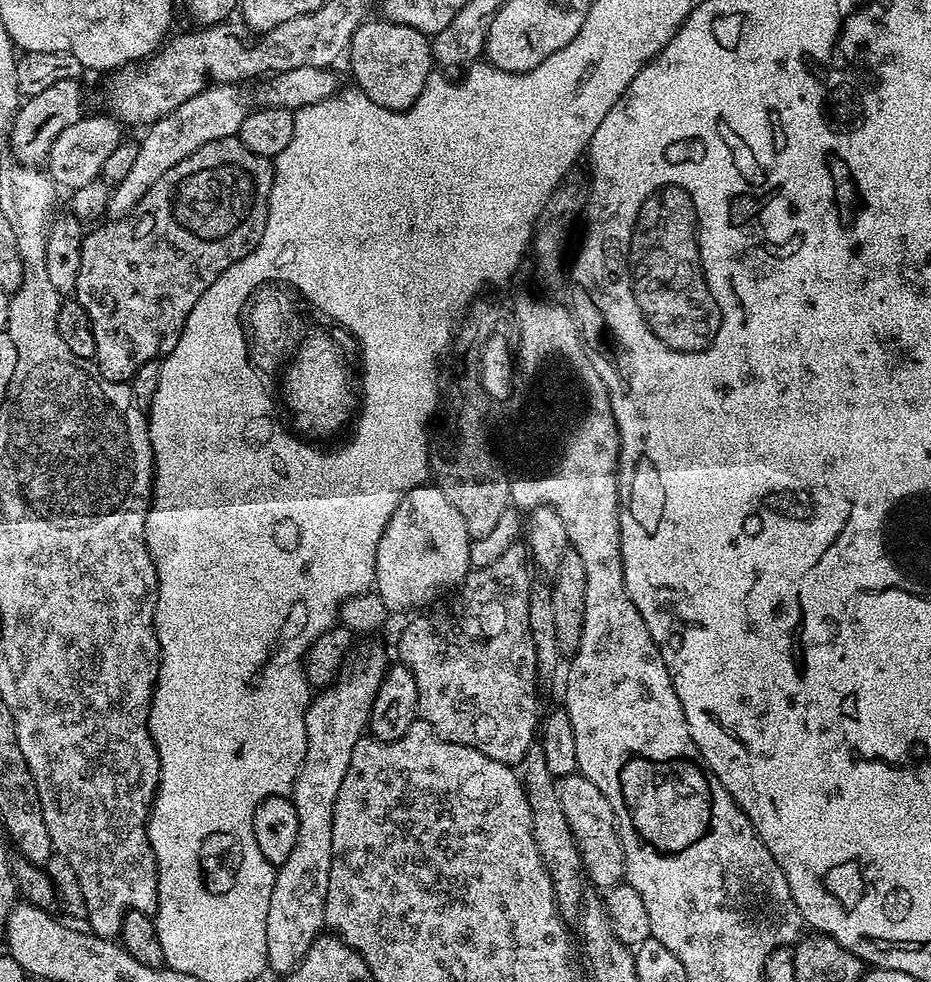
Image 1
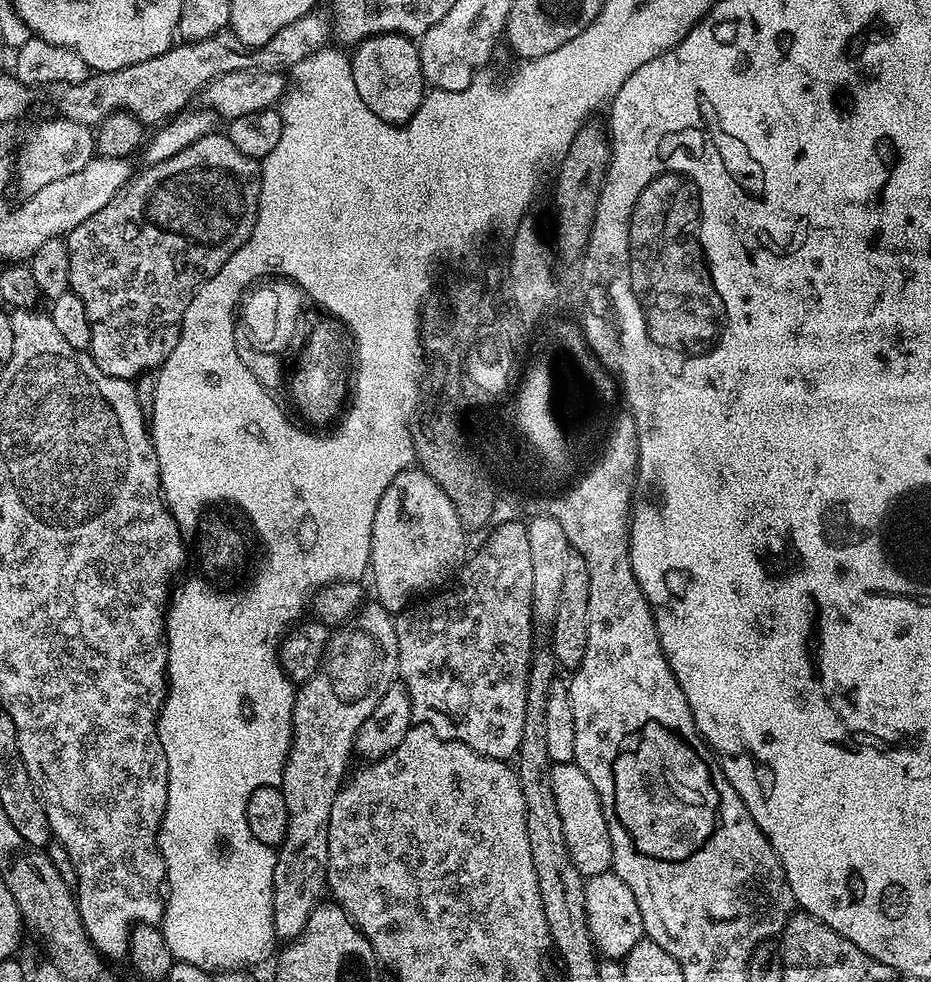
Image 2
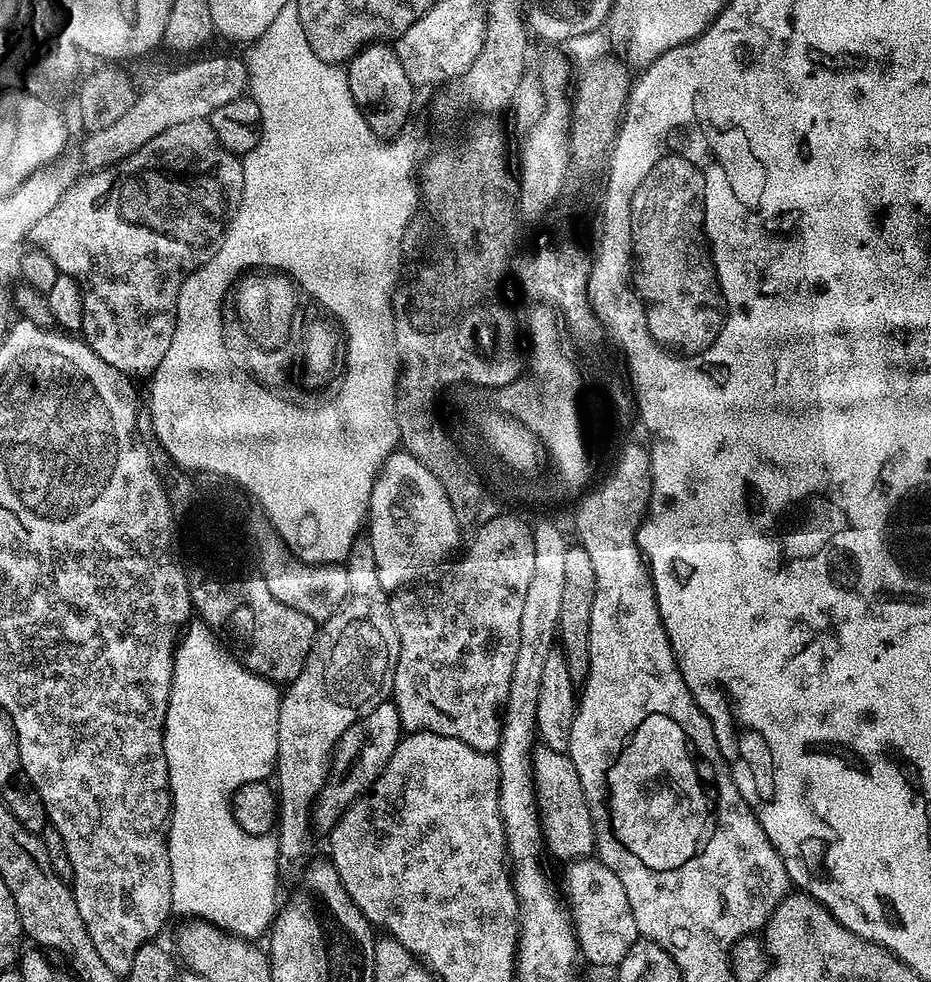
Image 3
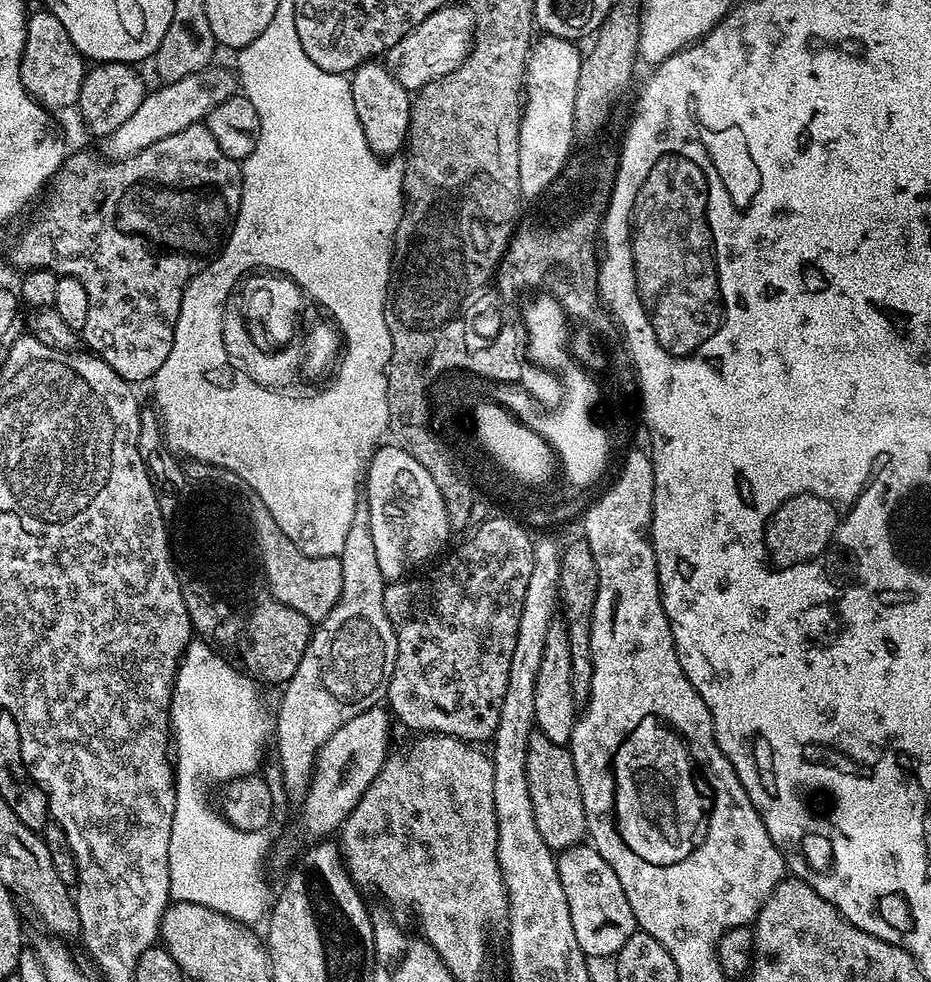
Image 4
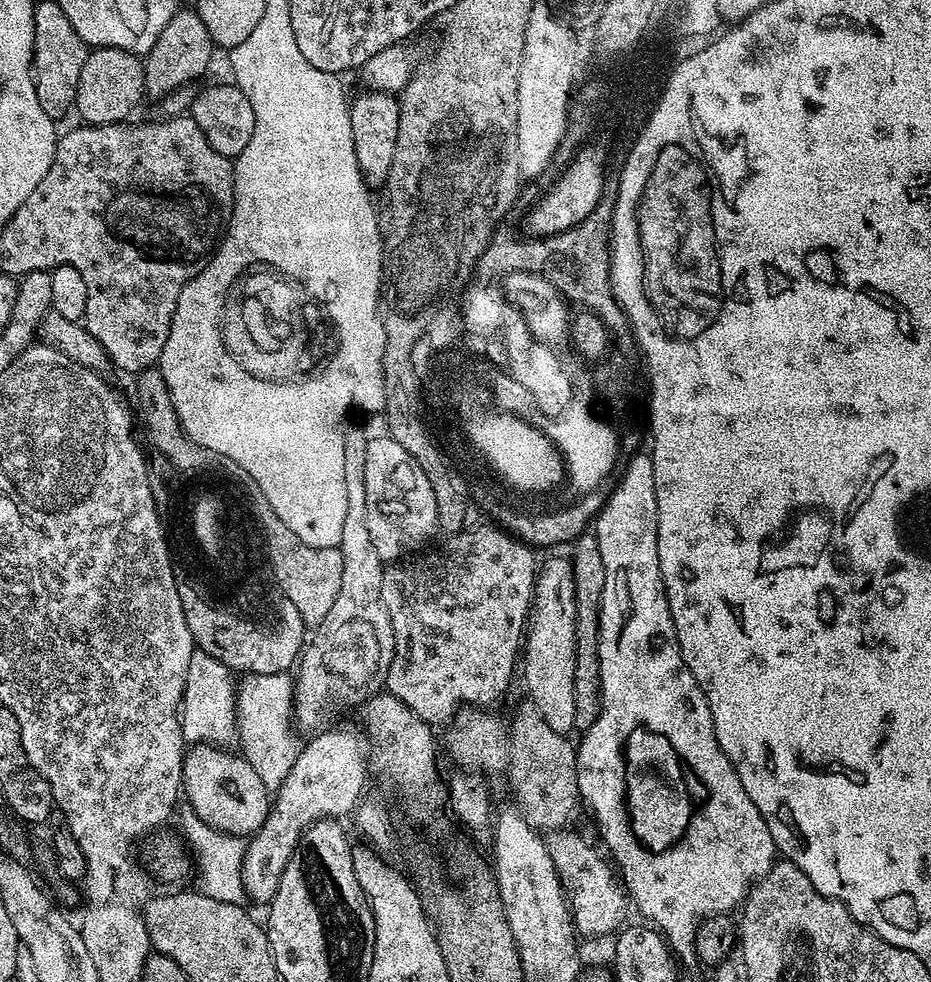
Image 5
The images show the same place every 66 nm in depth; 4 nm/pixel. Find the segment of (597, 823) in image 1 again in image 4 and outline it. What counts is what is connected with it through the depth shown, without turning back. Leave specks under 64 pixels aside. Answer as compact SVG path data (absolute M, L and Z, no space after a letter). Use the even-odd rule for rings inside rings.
M533 735L528 750L528 789L538 834L542 834L546 846L553 853L559 854L566 848L574 848L588 836L578 774L574 770L571 751L565 745L551 744L545 736Z

